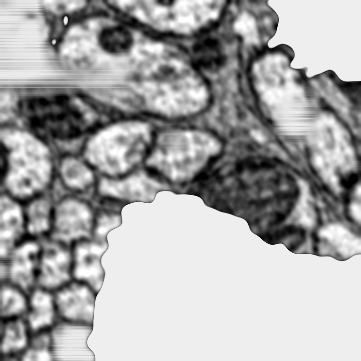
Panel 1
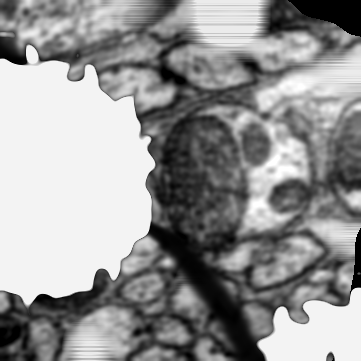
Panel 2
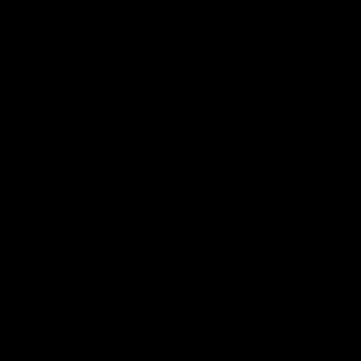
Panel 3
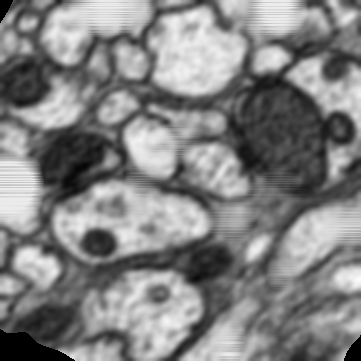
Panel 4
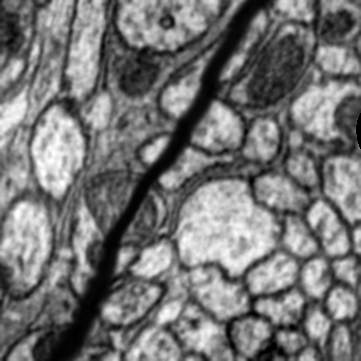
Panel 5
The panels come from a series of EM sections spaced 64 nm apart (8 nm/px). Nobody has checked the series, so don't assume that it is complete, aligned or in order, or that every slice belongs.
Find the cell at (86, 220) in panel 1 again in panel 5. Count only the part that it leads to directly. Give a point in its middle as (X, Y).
(275, 191)

